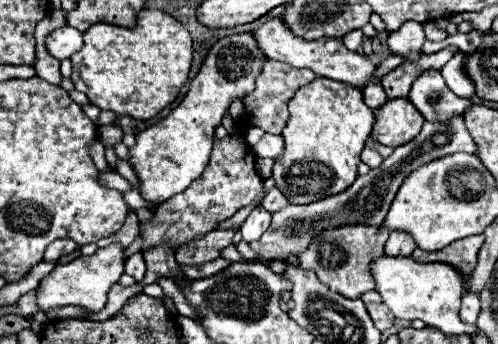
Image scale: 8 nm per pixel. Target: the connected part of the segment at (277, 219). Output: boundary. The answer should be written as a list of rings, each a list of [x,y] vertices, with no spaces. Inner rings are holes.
[[[450,119],[448,123],[424,123],[422,131],[410,141],[394,149],[394,153],[384,159],[384,163],[378,169],[372,169],[368,175],[358,177],[346,191],[332,195],[328,199],[308,203],[308,205],[286,205],[284,209],[276,211],[272,215],[272,225],[262,235],[260,241],[252,243],[250,247],[264,259],[286,259],[290,253],[302,253],[310,241],[320,235],[330,225],[344,225],[344,223],[368,223],[368,225],[380,225],[384,221],[384,215],[388,213],[388,207],[392,205],[392,199],[402,185],[402,181],[420,165],[456,153],[476,153],[476,145],[464,125],[464,119]],[[440,135],[448,135],[448,141],[440,141]]]

